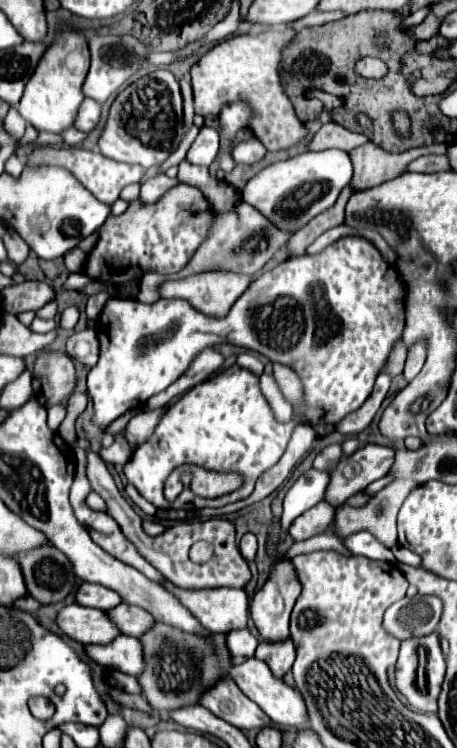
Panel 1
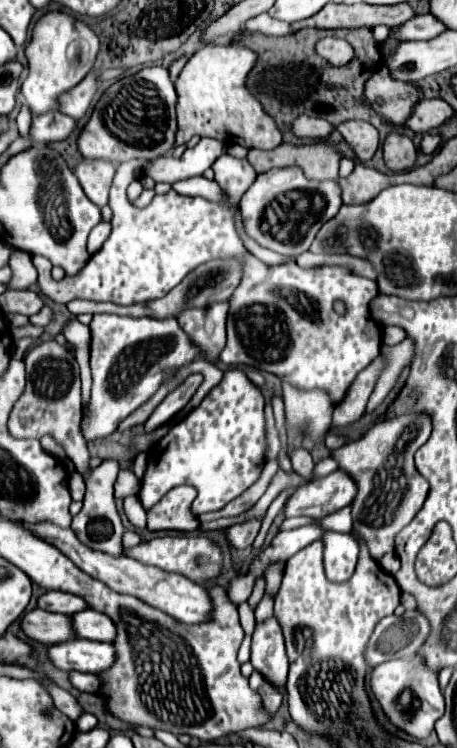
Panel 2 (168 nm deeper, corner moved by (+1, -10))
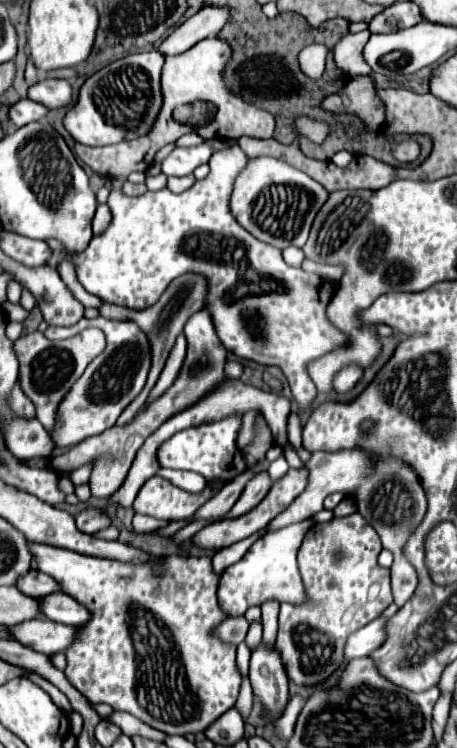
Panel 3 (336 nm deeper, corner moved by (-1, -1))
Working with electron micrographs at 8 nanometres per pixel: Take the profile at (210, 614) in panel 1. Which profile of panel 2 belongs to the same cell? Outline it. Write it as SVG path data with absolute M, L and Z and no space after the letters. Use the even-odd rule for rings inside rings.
M20 522L20 526L28 532L34 532L40 540L56 546L64 556L68 556L80 570L84 570L86 574L90 574L92 578L98 578L102 580L106 586L110 586L112 590L116 592L122 592L122 594L132 594L136 598L140 598L142 602L154 606L154 608L160 608L162 612L170 614L172 618L180 620L180 622L186 622L186 624L198 624L198 622L204 622L208 620L208 614L210 614L210 596L206 592L204 586L188 580L186 576L182 574L176 574L176 572L166 572L166 570L160 570L160 568L154 568L154 566L146 566L146 564L140 564L138 560L132 560L130 556L110 556L106 552L98 552L98 550L92 550L88 548L86 544L82 544L76 534L70 530L70 528L60 528L56 524L50 524L50 522L36 522L36 524L30 524L30 522Z

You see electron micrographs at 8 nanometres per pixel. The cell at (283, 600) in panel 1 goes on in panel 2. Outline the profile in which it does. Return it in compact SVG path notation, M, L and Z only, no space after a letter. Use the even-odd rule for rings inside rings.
M268 618L264 624L256 626L252 636L252 666L260 672L274 688L284 690L286 674L288 674L288 660L284 650L282 628L278 628L278 620Z

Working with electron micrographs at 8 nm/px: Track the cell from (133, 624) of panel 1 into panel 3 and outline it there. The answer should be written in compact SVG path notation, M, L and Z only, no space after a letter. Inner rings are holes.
M66 593L60 595L46 595L40 599L42 603L42 615L48 617L50 621L62 623L62 625L72 625L72 627L84 627L90 619L92 613L78 603L76 599L72 599Z

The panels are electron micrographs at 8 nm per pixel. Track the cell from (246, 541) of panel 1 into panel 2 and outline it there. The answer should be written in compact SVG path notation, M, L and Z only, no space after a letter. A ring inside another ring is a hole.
M248 518L248 520L240 522L240 524L234 524L234 526L226 528L224 534L232 542L232 546L236 546L236 548L248 548L248 546L252 546L254 538L258 536L260 524L262 524L260 518Z

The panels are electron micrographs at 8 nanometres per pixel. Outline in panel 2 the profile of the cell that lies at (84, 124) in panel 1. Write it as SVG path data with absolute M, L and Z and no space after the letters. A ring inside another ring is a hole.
M62 112L38 114L38 116L32 116L30 140L32 144L58 142L58 140L64 140L74 128L76 128L76 120Z

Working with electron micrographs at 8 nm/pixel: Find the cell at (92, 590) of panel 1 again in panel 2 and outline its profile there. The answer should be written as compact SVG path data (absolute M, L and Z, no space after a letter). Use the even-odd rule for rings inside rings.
M44 592L38 598L38 608L70 616L70 614L76 614L80 610L86 610L88 604L80 596L74 596L68 592Z

